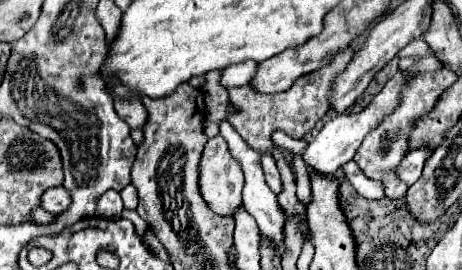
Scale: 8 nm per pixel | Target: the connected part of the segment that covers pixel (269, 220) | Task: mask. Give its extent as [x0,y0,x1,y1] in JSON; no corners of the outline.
[219,122,285,254]

